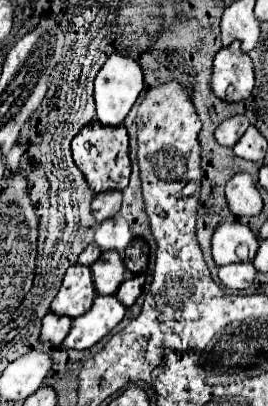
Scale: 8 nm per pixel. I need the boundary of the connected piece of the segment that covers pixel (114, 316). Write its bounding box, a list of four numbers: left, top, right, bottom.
[64,295,126,349]

